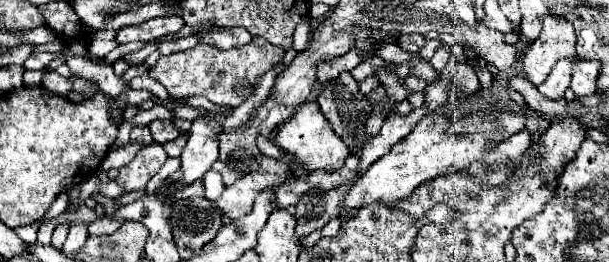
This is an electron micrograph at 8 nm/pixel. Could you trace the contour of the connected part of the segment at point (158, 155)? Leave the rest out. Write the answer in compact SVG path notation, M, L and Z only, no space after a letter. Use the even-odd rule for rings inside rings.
M149 144L145 146L145 150L141 150L135 156L133 162L119 168L119 176L115 182L121 184L127 192L139 190L159 172L165 160L167 160L167 152L157 144Z

